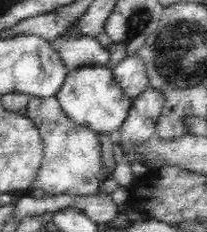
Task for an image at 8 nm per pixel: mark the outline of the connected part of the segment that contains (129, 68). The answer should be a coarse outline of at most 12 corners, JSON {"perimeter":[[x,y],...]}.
{"perimeter":[[127,54],[112,67],[121,91],[133,98],[148,84],[144,62]]}

